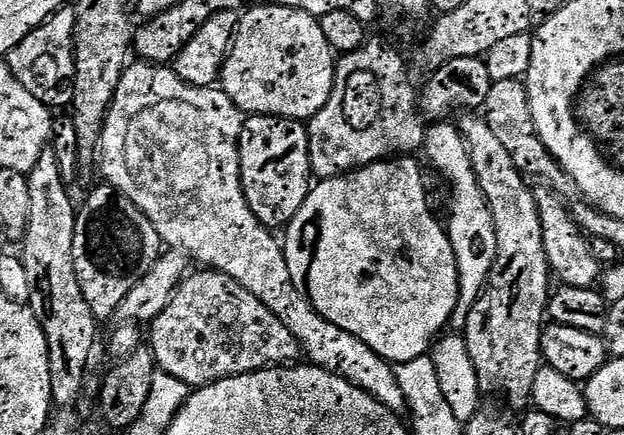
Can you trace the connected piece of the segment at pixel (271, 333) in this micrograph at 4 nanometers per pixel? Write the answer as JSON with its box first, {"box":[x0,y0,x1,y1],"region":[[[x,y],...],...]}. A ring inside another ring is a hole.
{"box":[150,268,302,388],"region":[[[204,268],[199,272],[201,274],[192,272],[185,277],[170,304],[166,304],[163,312],[150,324],[150,349],[156,357],[157,367],[163,373],[185,382],[190,388],[199,388],[235,374],[249,374],[264,370],[267,366],[292,364],[301,357],[302,351],[298,340],[294,340],[294,332],[290,332],[290,328],[286,328],[286,324],[282,324],[282,320],[278,320],[278,316],[274,316],[274,312],[270,312],[270,308],[258,300],[258,296],[246,292],[238,280],[217,270]]]}

